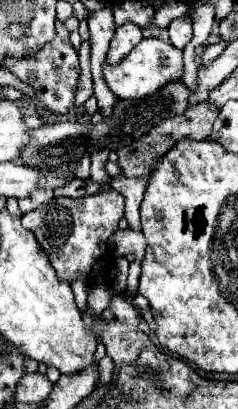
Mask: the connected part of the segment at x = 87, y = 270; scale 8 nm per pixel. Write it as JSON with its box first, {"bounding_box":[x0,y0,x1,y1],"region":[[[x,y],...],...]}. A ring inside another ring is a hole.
{"bounding_box":[21,190,123,284],"region":[[[111,190],[83,198],[53,198],[41,208],[23,214],[21,222],[25,228],[33,230],[41,250],[47,254],[51,266],[55,268],[57,278],[73,284],[79,274],[83,274],[87,280],[91,280],[91,276],[101,276],[107,266],[107,256],[111,264],[111,248],[107,246],[121,218],[123,198]]]}

